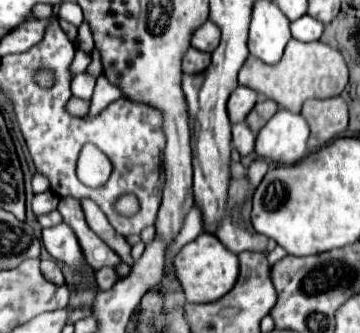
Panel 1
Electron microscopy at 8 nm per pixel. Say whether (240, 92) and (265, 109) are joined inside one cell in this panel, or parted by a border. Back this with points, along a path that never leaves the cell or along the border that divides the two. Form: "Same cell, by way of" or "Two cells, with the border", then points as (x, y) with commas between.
Two cells, with the border (246, 120), (247, 115), (253, 110), (253, 107), (255, 107), (257, 101), (260, 98)

